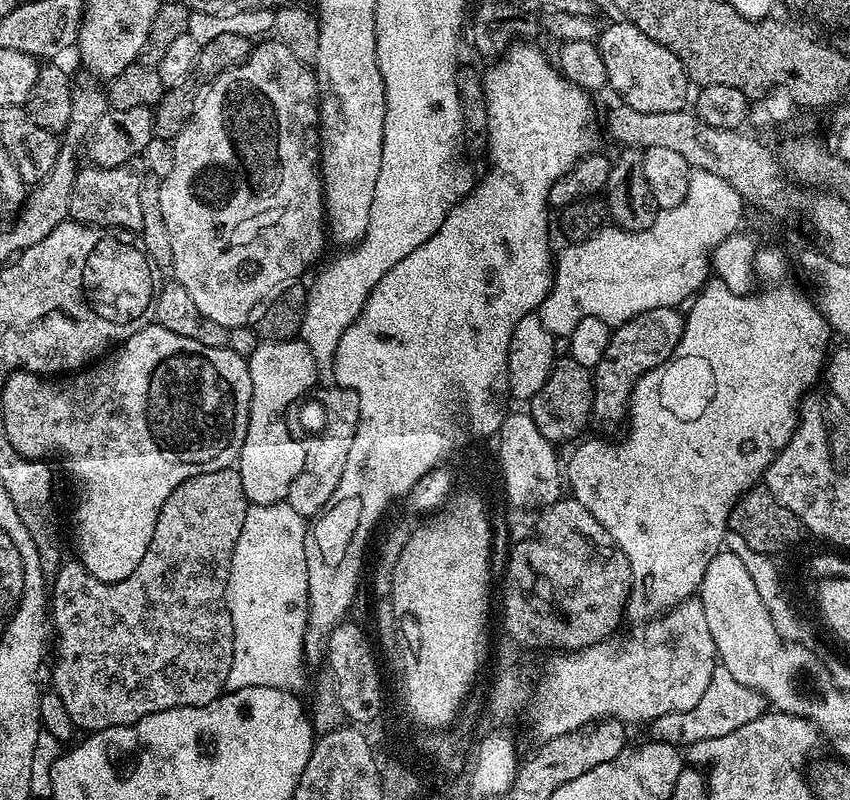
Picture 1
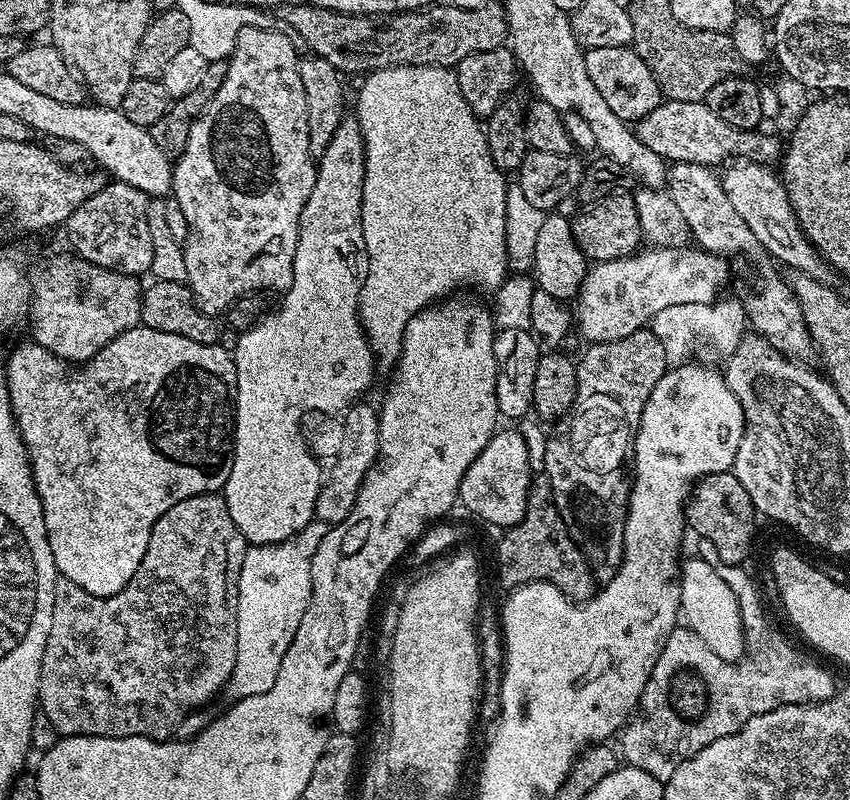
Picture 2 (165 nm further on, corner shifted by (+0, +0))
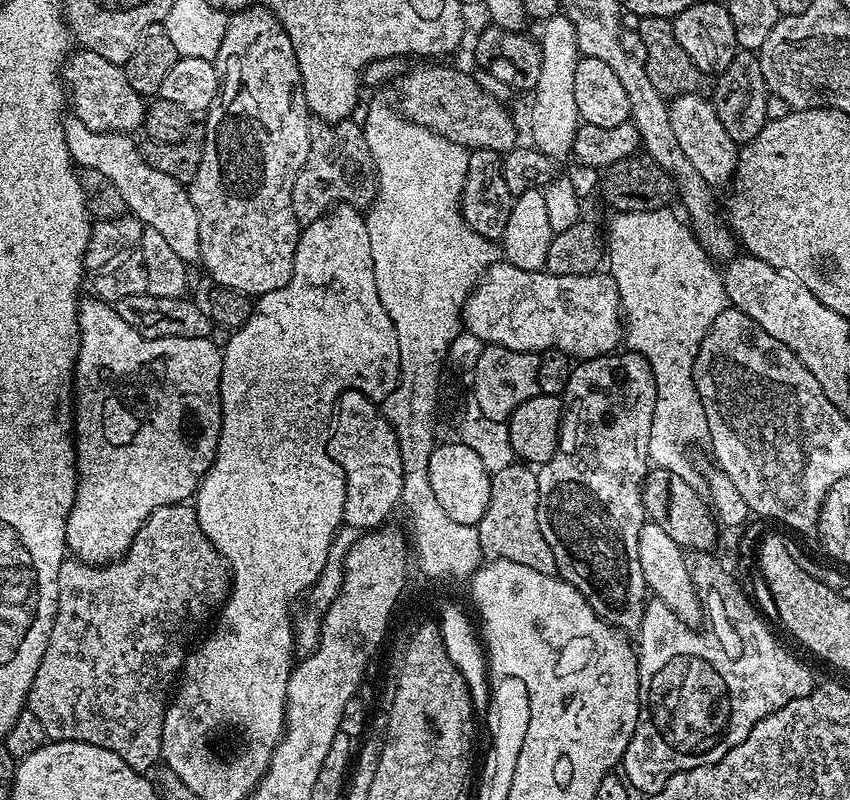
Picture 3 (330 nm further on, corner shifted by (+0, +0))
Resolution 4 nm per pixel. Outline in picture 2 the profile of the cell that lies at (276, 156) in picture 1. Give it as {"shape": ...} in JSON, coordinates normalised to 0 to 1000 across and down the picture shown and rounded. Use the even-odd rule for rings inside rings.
{"shape":[[[289,33],[289,34],[288,34],[288,35],[287,35],[287,36],[286,36],[286,38],[285,38],[285,39],[284,39],[284,40],[281,40],[281,43],[280,43],[280,53],[279,53],[279,54],[278,54],[278,56],[276,56],[276,58],[275,58],[275,63],[274,63],[274,64],[273,64],[273,68],[272,68],[272,70],[269,70],[269,71],[268,71],[268,74],[267,74],[267,76],[268,76],[268,86],[267,86],[267,88],[266,88],[266,98],[265,98],[265,99],[264,99],[264,101],[262,101],[262,103],[261,103],[261,108],[256,108],[256,118],[252,118],[252,123],[251,123],[251,124],[249,124],[249,125],[248,125],[248,126],[247,126],[247,128],[246,128],[246,130],[245,130],[245,131],[244,131],[244,133],[242,133],[242,138],[241,138],[241,139],[240,139],[240,143],[239,143],[239,144],[238,144],[238,145],[235,145],[235,146],[233,146],[233,148],[232,148],[232,149],[231,149],[231,150],[229,150],[229,153],[227,153],[227,155],[226,155],[226,156],[225,156],[225,158],[224,158],[224,173],[219,173],[219,188],[214,188],[214,193],[213,193],[213,194],[212,194],[212,195],[209,195],[209,196],[206,196],[206,200],[205,200],[205,209],[204,209],[204,213],[202,213],[202,239],[201,239],[201,244],[202,244],[202,245],[204,245],[204,246],[206,246],[206,245],[207,245],[207,255],[208,255],[208,258],[209,258],[209,259],[212,259],[212,270],[213,270],[213,273],[214,273],[214,274],[216,274],[216,280],[218,280],[218,283],[219,283],[219,284],[221,284],[221,296],[219,296],[219,298],[218,298],[218,296],[215,296],[215,300],[214,300],[214,304],[215,304],[215,308],[216,308],[216,321],[218,321],[218,323],[219,323],[219,343],[220,343],[220,344],[221,344],[221,349],[220,349],[220,351],[219,351],[219,354],[220,354],[220,356],[221,356],[221,359],[222,359],[222,360],[225,360],[225,363],[226,363],[226,369],[227,369],[227,370],[229,370],[229,373],[231,373],[231,381],[232,381],[232,383],[234,383],[234,384],[235,384],[235,386],[238,386],[238,389],[239,389],[239,390],[240,390],[240,391],[242,391],[242,393],[244,393],[244,394],[245,394],[245,395],[247,395],[247,396],[251,396],[251,398],[254,398],[254,396],[258,396],[258,394],[256,394],[256,393],[258,393],[258,390],[259,390],[259,394],[260,394],[260,393],[264,393],[264,391],[267,391],[267,389],[268,389],[268,385],[269,385],[269,383],[271,383],[271,381],[272,381],[272,380],[273,380],[273,379],[275,379],[275,376],[278,376],[278,374],[280,374],[280,371],[281,371],[281,370],[291,370],[291,369],[293,369],[293,368],[296,368],[296,366],[300,366],[300,365],[301,365],[301,364],[302,364],[302,363],[311,363],[311,361],[306,361],[306,360],[329,360],[329,361],[328,361],[328,363],[338,363],[338,360],[340,360],[340,359],[341,359],[341,356],[342,356],[342,355],[344,355],[344,334],[345,334],[345,333],[346,333],[346,313],[347,313],[347,311],[348,311],[348,309],[349,309],[349,308],[351,308],[351,288],[352,288],[352,286],[353,286],[353,274],[354,274],[354,273],[355,273],[355,263],[356,263],[356,261],[358,261],[358,259],[359,259],[359,258],[360,258],[360,248],[365,248],[365,243],[366,243],[366,241],[367,241],[367,239],[368,239],[368,238],[369,238],[369,228],[371,228],[371,226],[372,226],[372,205],[371,205],[371,204],[369,204],[369,196],[368,196],[368,194],[367,194],[367,189],[366,189],[366,188],[365,188],[365,168],[364,168],[364,166],[362,166],[362,159],[361,159],[361,158],[360,158],[360,113],[355,113],[355,93],[351,93],[351,83],[352,83],[352,81],[353,81],[353,70],[352,70],[352,69],[351,69],[351,64],[349,64],[349,65],[348,65],[348,60],[347,60],[347,58],[346,58],[346,56],[344,56],[344,50],[345,50],[345,46],[344,46],[344,45],[342,45],[342,44],[340,44],[340,41],[339,41],[339,40],[338,40],[338,39],[334,39],[334,40],[335,40],[335,41],[334,41],[334,40],[329,40],[329,39],[331,39],[331,38],[326,38],[326,36],[325,36],[325,35],[305,35],[305,34],[304,34],[304,33]]]}

